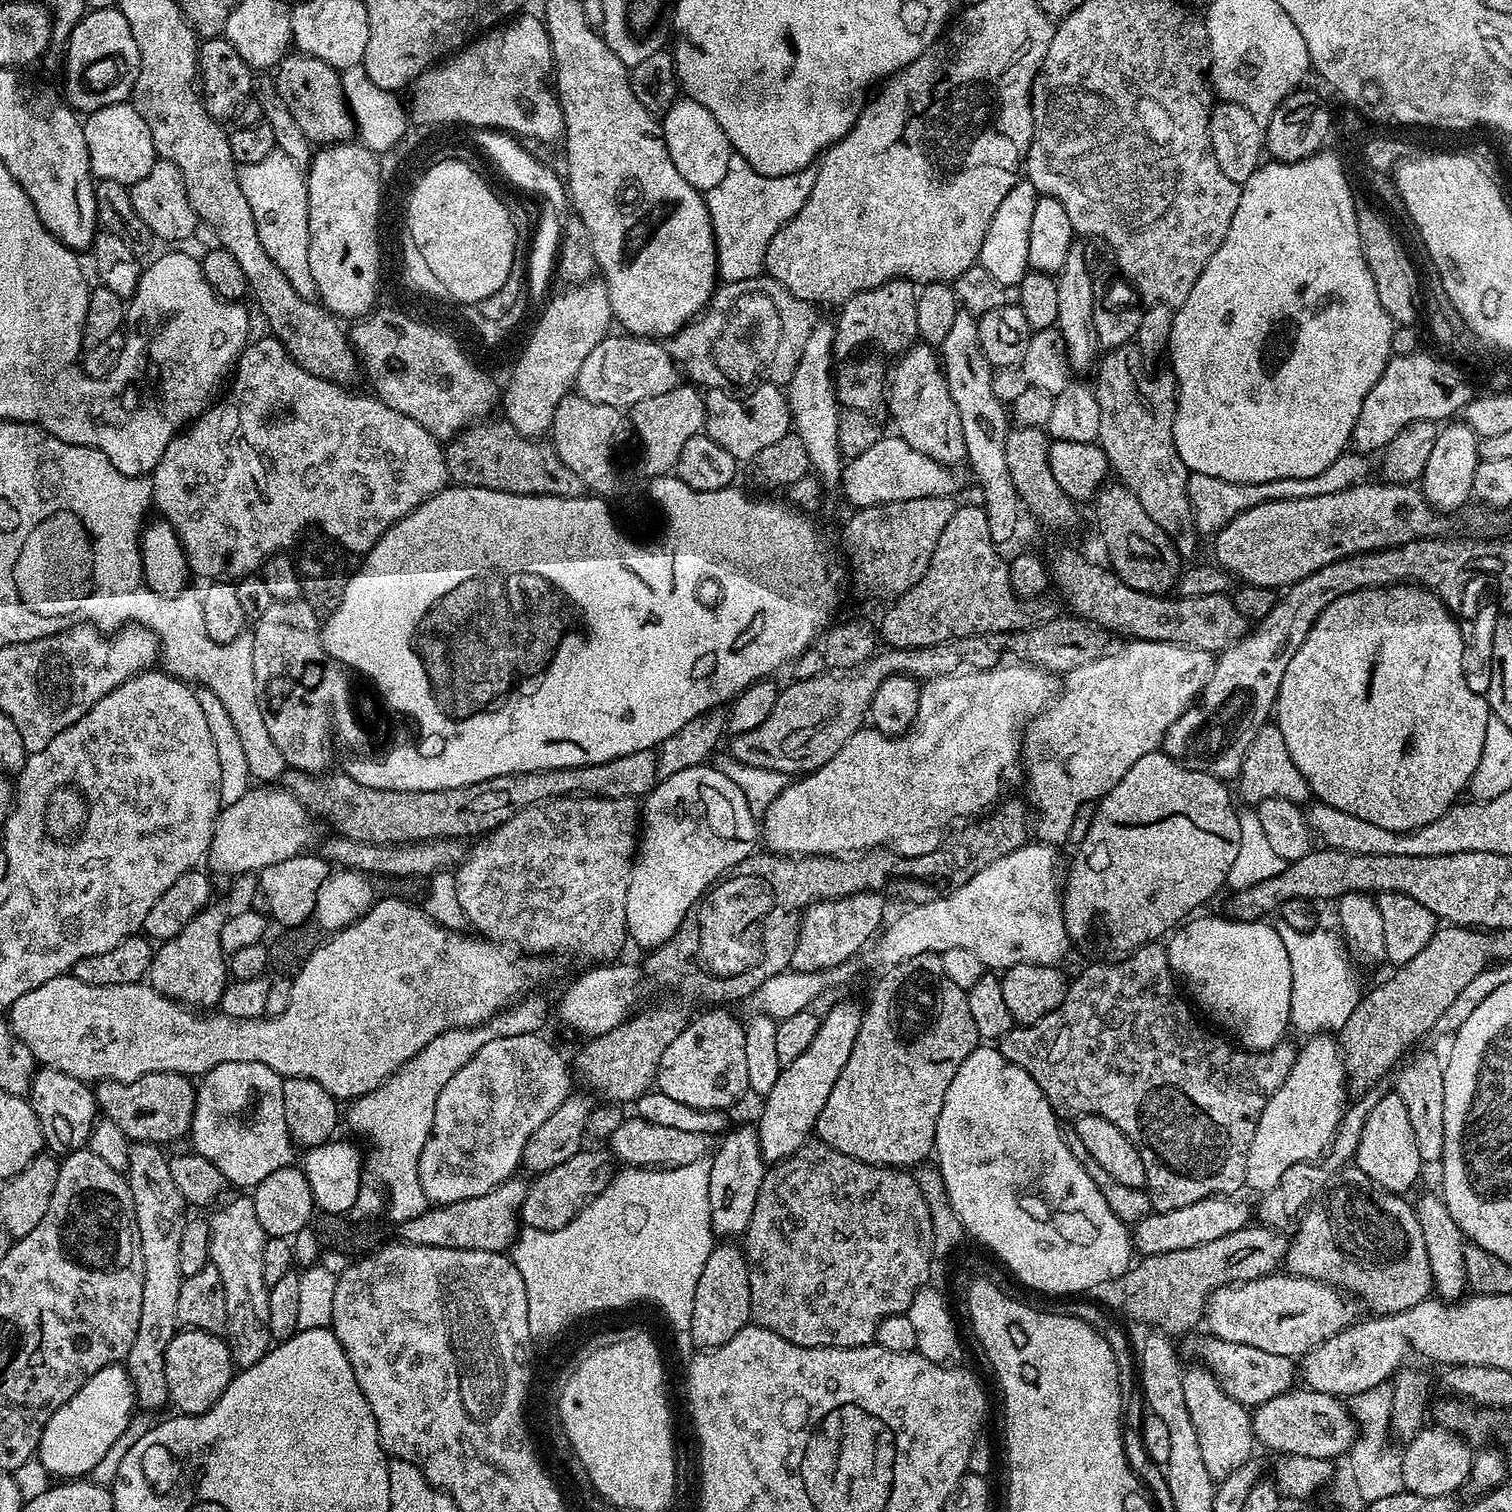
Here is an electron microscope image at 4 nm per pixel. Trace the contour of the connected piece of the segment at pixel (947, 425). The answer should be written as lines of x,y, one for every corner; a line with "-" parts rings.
917,342
891,365
886,377
886,412
892,415
898,435
910,446
914,446
914,450
934,458
934,462
956,466
959,465
959,460
961,463
965,459
964,418
958,414
958,406
954,406
954,398
950,398
942,360
933,345

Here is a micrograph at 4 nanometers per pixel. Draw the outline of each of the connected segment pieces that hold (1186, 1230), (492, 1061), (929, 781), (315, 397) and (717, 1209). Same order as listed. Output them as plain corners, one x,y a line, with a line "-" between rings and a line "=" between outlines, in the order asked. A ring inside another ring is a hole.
1211,1196
1202,1202
1190,1202
1190,1206
1178,1206
1178,1210
1152,1211
1131,1229
1135,1251
1146,1257
1170,1254
1170,1250
1190,1250
1190,1246
1202,1246
1202,1242
1214,1242
1222,1234
1234,1234
1234,1230
1249,1227
1248,1208
1236,1199
1240,1198
=
539,1033
492,1039
446,1083
438,1096
429,1140
418,1159
418,1178
433,1205
478,1198
521,1167
526,1142
538,1127
571,1095
572,1072
561,1054
=
1005,662
999,664
996,668
987,668
981,672
971,670
961,670
954,676
939,676
933,680
927,681
921,687
920,697
918,698
918,714
914,722
908,727
901,736
887,736
882,734
871,726
865,726
857,730
820,768
813,772
801,775
799,778
787,783
770,802
770,806
764,811
762,817
762,844
767,851
782,856
795,854
801,856
844,856
845,854
859,854
867,852
874,848
892,846
895,840
900,840
903,836
916,836
919,832
928,832
931,828
940,828
943,824
948,824
951,820
963,821
965,818
976,818
981,814
987,813
993,807
992,804
1004,792
1004,783
1012,776
1012,771
1017,771
1018,765
1022,760
1022,732
1018,726
1022,720
1032,720
1040,715
1049,704
1052,703
1058,692
1058,680
1053,673
1035,665
1022,664
1019,662
=
275,338
268,340
253,339
241,354
234,365
234,375
230,380
230,387
226,395
219,402
192,421
183,430
173,436
170,446
162,454
158,466
152,473
152,503
155,511
163,519
170,522
170,526
178,534
180,545
188,559
188,567
193,573
208,578
239,578
251,576
263,565
264,561
275,557
283,548
288,548
300,536
300,531
307,524
317,524
332,540
337,540
339,547
345,553
360,552
367,554
370,549
386,534
390,526
394,526
406,514
410,514
422,502
429,500
434,494
449,487
450,477
444,448
441,441
436,440
414,418
406,418
406,414
398,414
398,410
390,410
375,395
359,396
356,392
348,392
347,387
334,383
332,380
323,380
298,366
294,358
282,346
282,342
=
755,1127
734,1128
723,1133
720,1149
717,1152
715,1149
710,1156
710,1222
713,1233
720,1238
743,1237
750,1226
750,1214
754,1214
766,1171

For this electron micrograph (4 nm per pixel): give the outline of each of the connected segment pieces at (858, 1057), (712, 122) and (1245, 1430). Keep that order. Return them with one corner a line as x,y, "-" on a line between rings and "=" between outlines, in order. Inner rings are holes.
923,952
918,958
906,958
906,962
898,962
883,974
885,976
872,988
858,1038
854,1038
854,1050
850,1050
850,1058
842,1074
838,1074
838,1082
834,1082
834,1090
830,1090
826,1106
822,1106
822,1114
818,1114
814,1132
823,1144
850,1158
908,1170
911,1164
920,1164
933,1155
936,1119
942,1114
946,1090
950,1090
958,1066
966,1062
981,1039
970,1014
967,991
946,978
937,953
=
677,98
670,106
670,110
664,113
662,127
666,150
670,154
674,166
678,166
678,174
682,174
682,178
686,178
686,182
690,182
690,186
694,186
699,192
706,194
711,188
718,186
718,182
722,182
722,178
726,178
726,166
730,166
730,158
734,155
732,144
726,138
722,126
718,126
714,114
710,114
710,110
706,110
706,106
687,98
=
1203,1366
1195,1367
1182,1375
1182,1394
1186,1394
1186,1410
1190,1410
1194,1430
1198,1432
1202,1462
1206,1462
1206,1470
1210,1470
1212,1479
1219,1482
1253,1459
1252,1418
1249,1409
1222,1390
1213,1372

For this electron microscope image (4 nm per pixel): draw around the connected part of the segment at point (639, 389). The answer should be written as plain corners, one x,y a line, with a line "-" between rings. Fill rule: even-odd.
607,335
582,362
574,383
579,395
595,404
630,410
646,398
658,398
658,394
681,387
682,373
663,343
642,336
619,335

